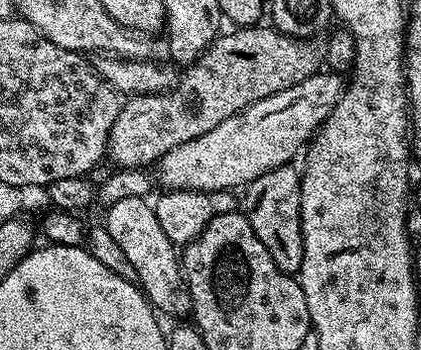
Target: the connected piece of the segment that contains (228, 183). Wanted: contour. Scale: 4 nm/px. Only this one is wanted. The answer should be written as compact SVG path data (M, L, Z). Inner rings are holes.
M318 72L265 100L255 101L212 131L166 153L157 164L158 183L160 180L166 191L213 192L246 187L265 172L288 165L337 108L344 89L344 75Z

